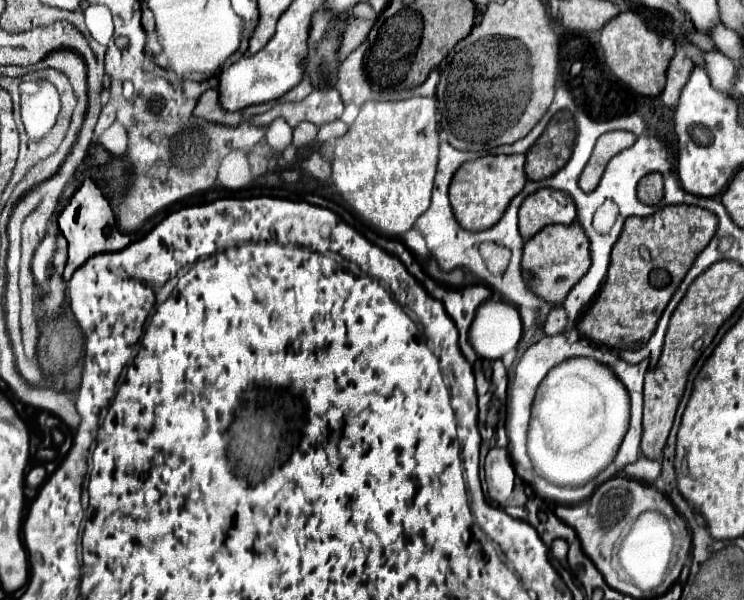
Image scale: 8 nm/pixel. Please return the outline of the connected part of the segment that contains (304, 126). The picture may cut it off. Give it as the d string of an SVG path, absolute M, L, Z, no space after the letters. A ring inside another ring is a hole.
M302 122L300 126L294 128L294 146L302 148L308 146L310 142L316 142L316 134L318 134L318 126L312 122Z

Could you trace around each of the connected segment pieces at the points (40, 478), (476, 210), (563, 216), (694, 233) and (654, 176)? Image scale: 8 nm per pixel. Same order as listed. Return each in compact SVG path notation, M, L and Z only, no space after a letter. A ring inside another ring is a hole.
M34 466L34 468L26 474L26 486L30 486L30 488L42 486L44 480L46 480L46 470L44 470L42 466Z
M524 154L510 156L484 156L466 162L456 170L456 176L450 184L450 204L458 224L466 230L486 230L494 226L504 214L510 200L524 188Z
M536 190L534 194L526 196L520 212L518 212L518 228L524 240L532 238L548 224L572 224L576 218L576 206L572 200L560 204L552 198L550 190Z
M684 204L664 206L646 218L628 218L620 238L612 246L606 280L594 298L592 308L588 306L576 324L580 336L618 350L644 346L694 258L712 240L716 226L718 218L712 212ZM656 270L666 276L654 278L652 272Z
M652 172L652 174L646 174L640 182L638 182L638 200L642 204L658 204L660 198L664 196L664 190L662 190L662 174L658 172Z

